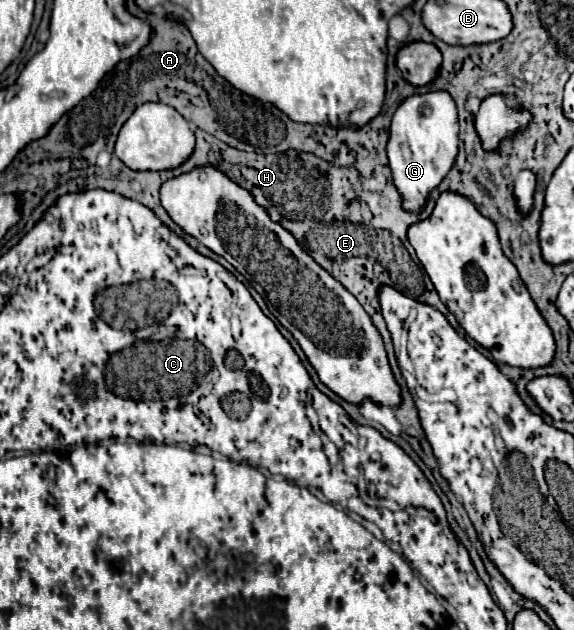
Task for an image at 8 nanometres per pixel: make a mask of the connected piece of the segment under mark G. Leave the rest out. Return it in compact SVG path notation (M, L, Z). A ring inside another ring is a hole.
M429 92L407 98L395 112L389 132L389 166L393 184L401 194L403 210L419 214L429 194L441 184L457 158L457 108L447 92Z

